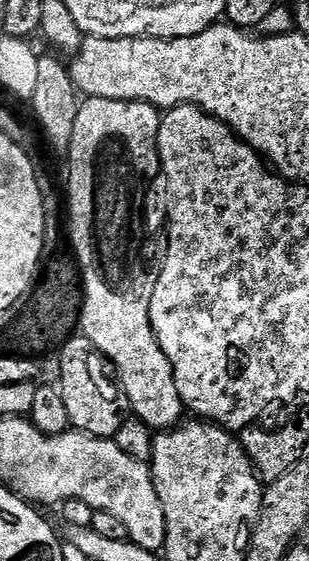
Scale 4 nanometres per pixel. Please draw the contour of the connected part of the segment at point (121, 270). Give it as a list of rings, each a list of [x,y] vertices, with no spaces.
[[[87,97],[80,103],[77,121],[74,122],[74,133],[71,139],[71,145],[66,150],[66,156],[68,156],[68,196],[66,192],[66,212],[67,215],[68,212],[70,214],[70,238],[74,248],[74,250],[72,249],[72,252],[77,264],[80,265],[81,280],[84,283],[84,308],[80,311],[80,328],[82,329],[82,335],[86,338],[90,338],[90,342],[94,342],[94,346],[98,346],[98,350],[107,358],[108,363],[115,368],[120,386],[124,389],[124,393],[128,399],[128,407],[131,415],[153,430],[174,428],[177,424],[181,423],[186,416],[184,403],[178,394],[174,370],[170,366],[170,362],[166,358],[166,354],[162,350],[162,346],[158,342],[158,338],[154,334],[152,323],[150,322],[150,298],[154,298],[154,286],[156,285],[156,281],[153,273],[144,272],[144,264],[140,261],[140,256],[137,253],[138,248],[135,242],[135,240],[140,239],[142,236],[140,228],[142,226],[142,212],[144,210],[148,186],[155,178],[157,180],[162,170],[160,167],[160,152],[157,149],[158,134],[160,133],[162,120],[161,111],[150,103]]]

